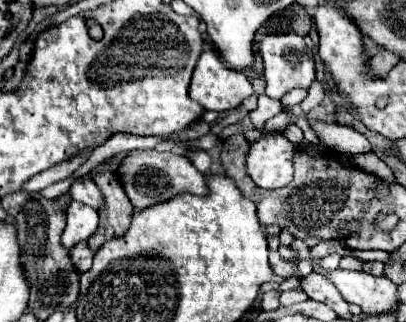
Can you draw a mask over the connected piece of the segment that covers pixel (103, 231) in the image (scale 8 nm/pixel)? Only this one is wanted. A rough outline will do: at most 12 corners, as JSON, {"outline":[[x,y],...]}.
{"outline":[[109,161],[91,171],[101,187],[105,205],[99,209],[99,227],[89,237],[95,251],[101,243],[129,229],[129,203]]}

